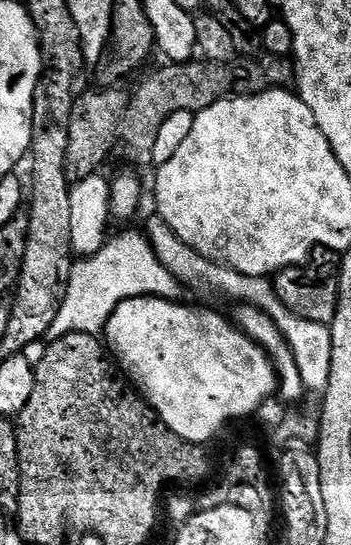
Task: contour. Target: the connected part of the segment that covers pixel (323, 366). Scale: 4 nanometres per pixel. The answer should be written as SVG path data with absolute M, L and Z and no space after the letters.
M153 217L146 226L146 234L152 242L154 253L158 253L158 261L174 273L174 277L185 288L192 291L209 291L212 295L221 295L224 299L232 299L237 304L248 304L264 310L266 314L277 323L278 329L285 335L293 350L294 360L297 361L298 370L301 373L305 388L316 393L324 392L328 387L330 377L330 357L332 356L332 329L323 323L315 323L309 319L298 317L276 296L276 289L271 278L250 277L238 273L234 269L224 266L222 263L214 263L211 259L199 255L166 221L159 217Z

